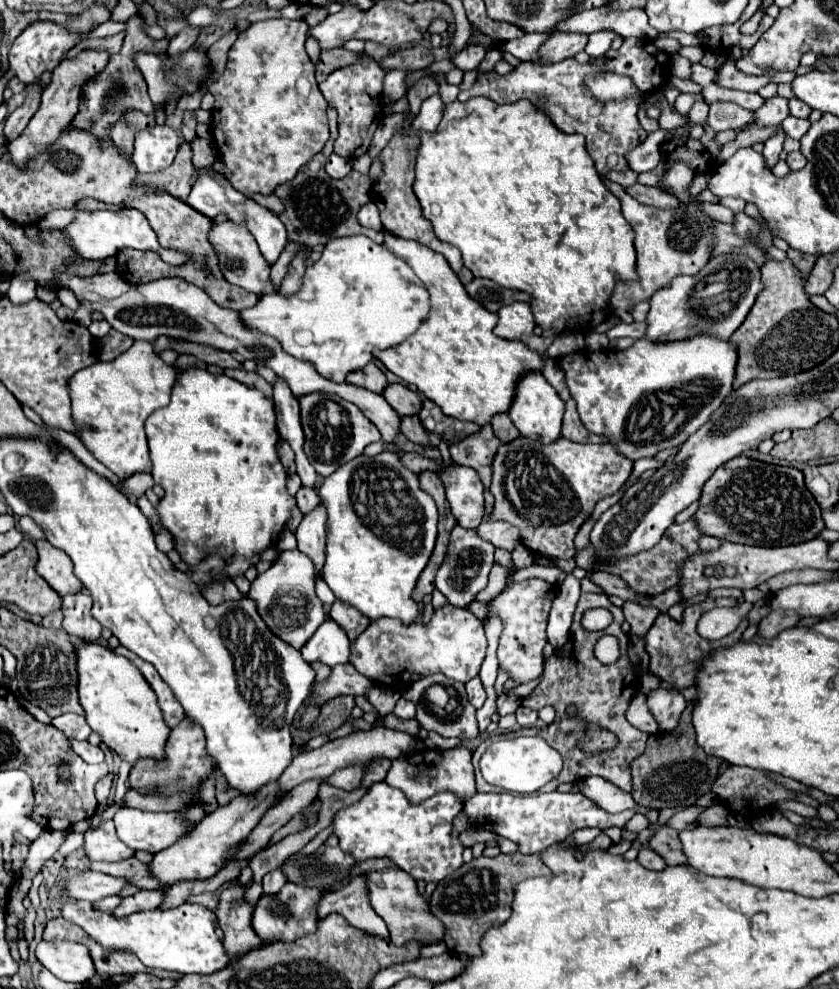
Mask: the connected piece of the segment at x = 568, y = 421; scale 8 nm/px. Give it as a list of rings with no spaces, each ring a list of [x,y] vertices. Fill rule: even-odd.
[[[569,398],[565,402],[565,416],[563,416],[561,436],[567,438],[567,440],[573,440],[573,442],[581,442],[581,444],[587,444],[587,442],[605,442],[603,436],[595,436],[595,434],[589,436],[587,428],[579,420],[579,414],[575,410],[575,400],[573,398]]]

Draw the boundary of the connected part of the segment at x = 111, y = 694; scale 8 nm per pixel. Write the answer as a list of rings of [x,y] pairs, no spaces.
[[[79,640],[75,646],[75,656],[79,674],[79,702],[93,732],[97,732],[109,748],[113,748],[123,760],[131,764],[135,764],[141,756],[161,758],[169,728],[163,722],[153,688],[149,688],[147,680],[143,680],[143,674],[137,670],[137,666],[99,642],[87,644],[85,640]]]

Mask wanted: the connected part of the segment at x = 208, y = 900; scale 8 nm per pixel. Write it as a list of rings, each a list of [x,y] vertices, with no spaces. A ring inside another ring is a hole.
[[[199,894],[199,896],[191,896],[191,898],[189,898],[189,902],[197,902],[197,904],[201,904],[201,906],[205,906],[205,908],[209,908],[209,910],[215,910],[215,908],[217,908],[217,904],[219,904],[217,894]]]

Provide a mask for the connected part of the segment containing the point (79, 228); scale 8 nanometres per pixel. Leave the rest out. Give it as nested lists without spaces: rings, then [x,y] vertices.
[[[125,208],[119,212],[77,212],[77,220],[65,228],[67,240],[73,244],[75,252],[83,258],[107,258],[115,256],[121,248],[137,250],[159,250],[155,232],[151,230],[143,212],[135,208]]]

